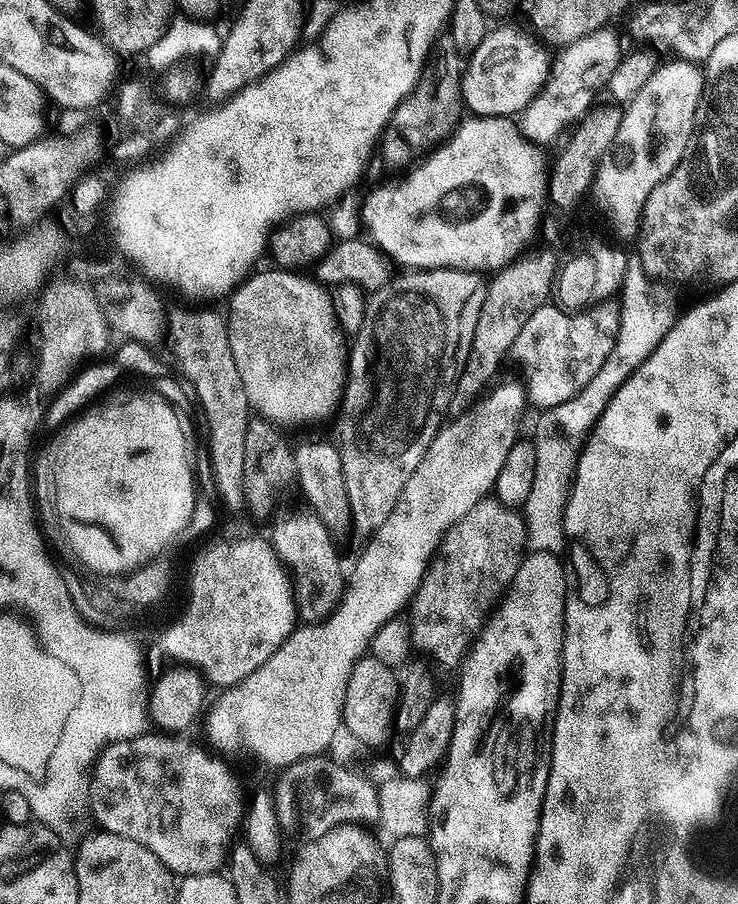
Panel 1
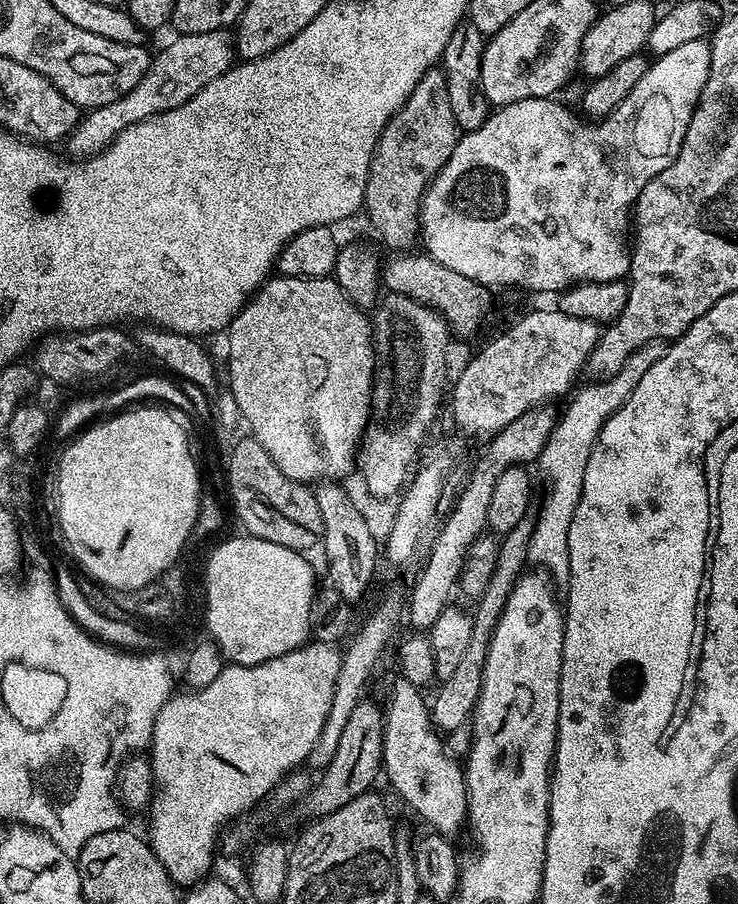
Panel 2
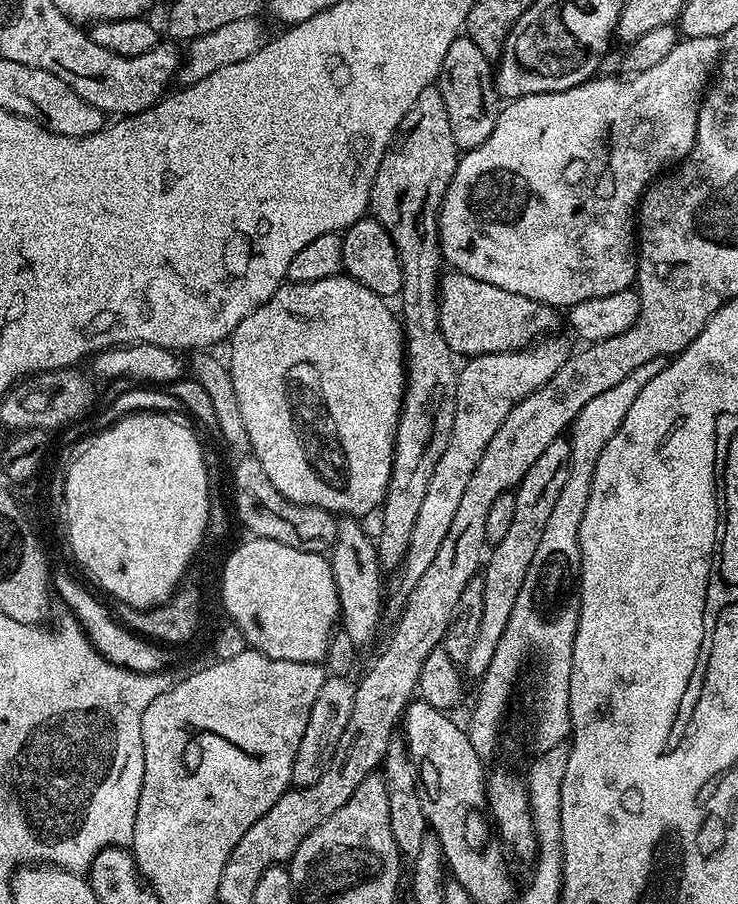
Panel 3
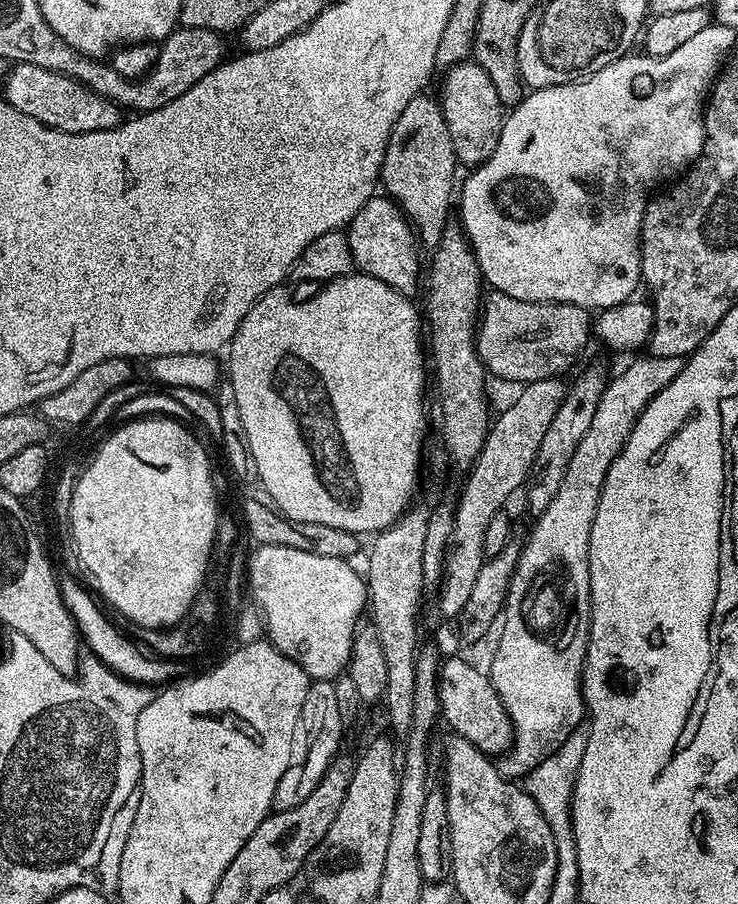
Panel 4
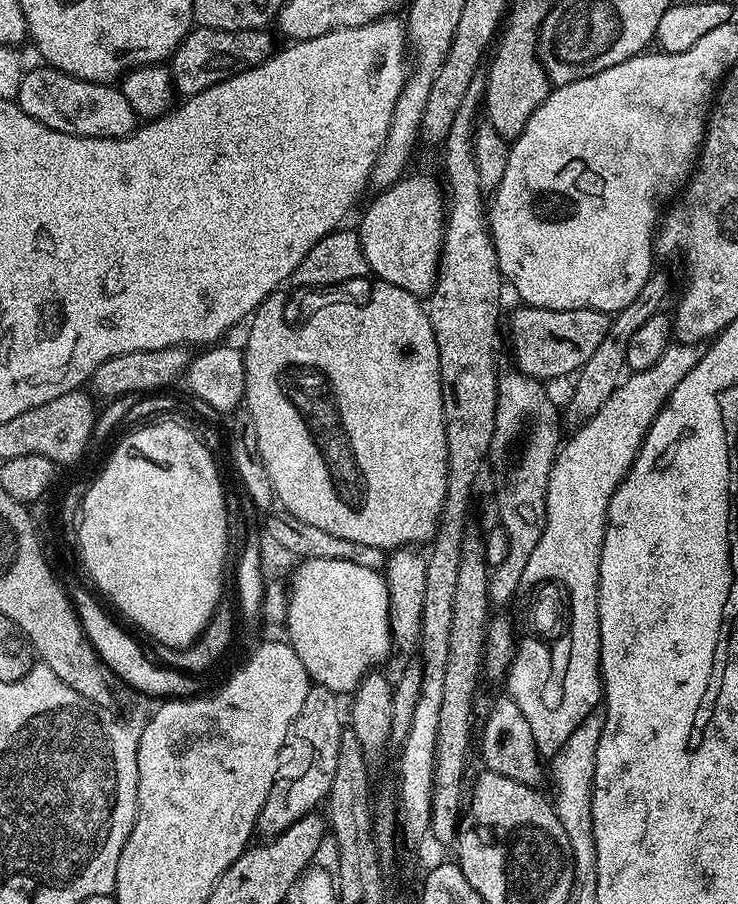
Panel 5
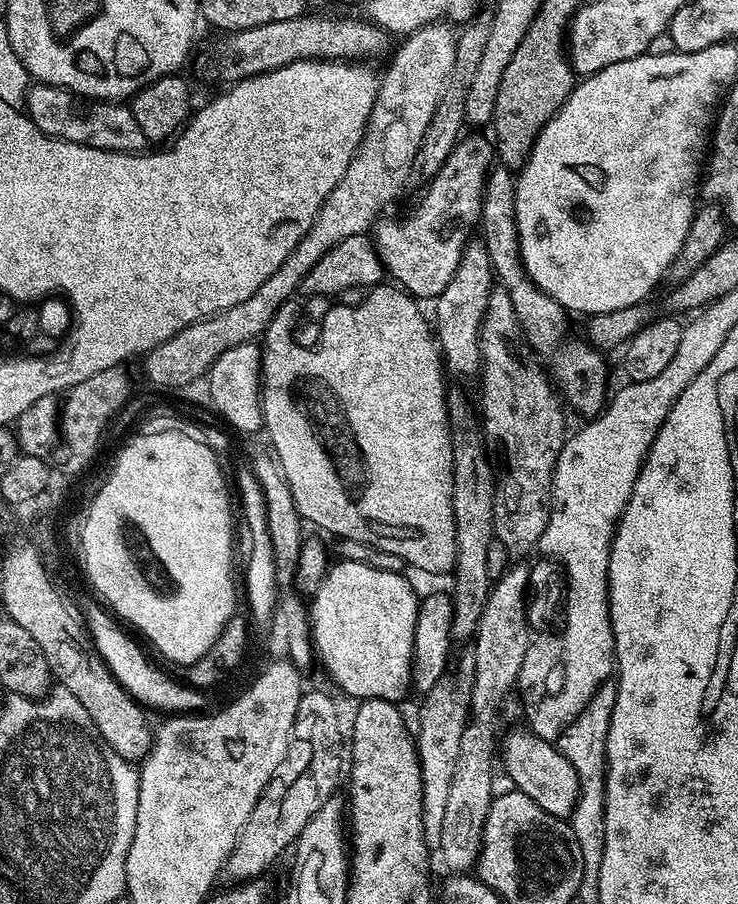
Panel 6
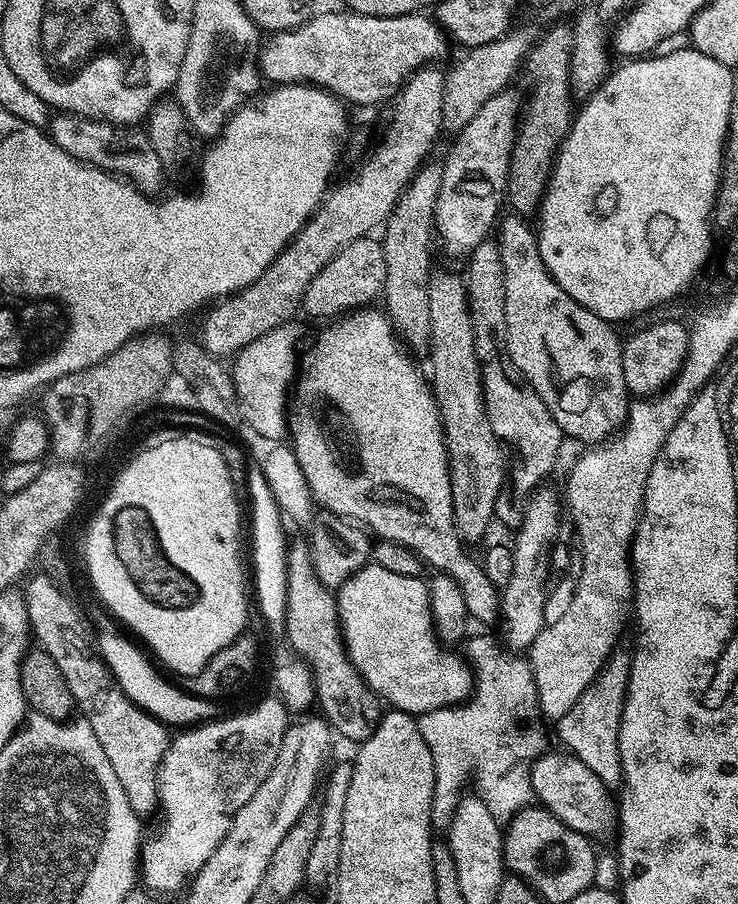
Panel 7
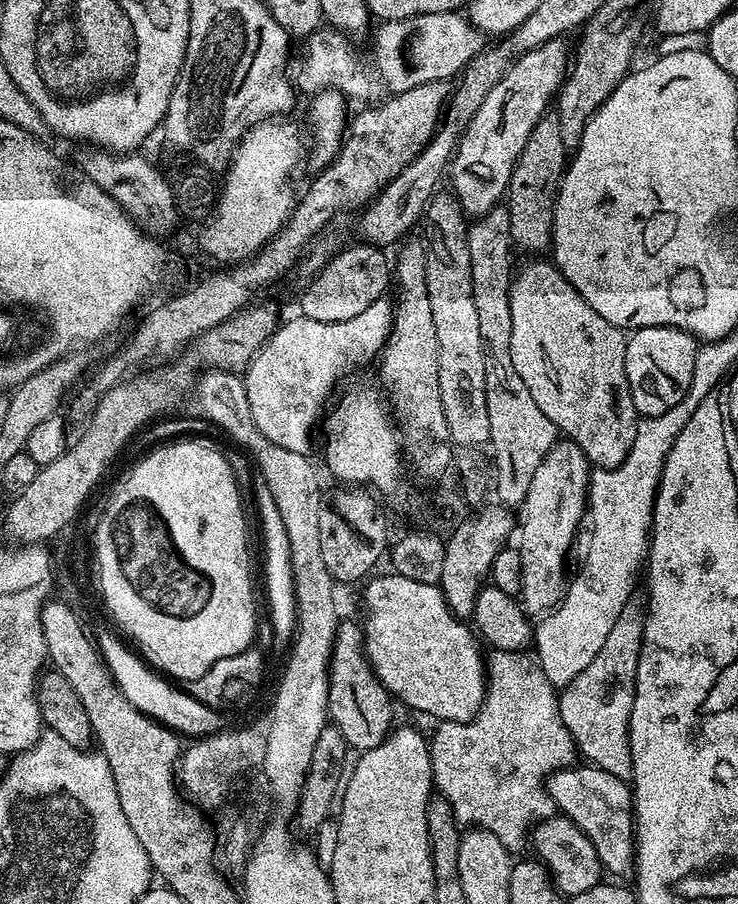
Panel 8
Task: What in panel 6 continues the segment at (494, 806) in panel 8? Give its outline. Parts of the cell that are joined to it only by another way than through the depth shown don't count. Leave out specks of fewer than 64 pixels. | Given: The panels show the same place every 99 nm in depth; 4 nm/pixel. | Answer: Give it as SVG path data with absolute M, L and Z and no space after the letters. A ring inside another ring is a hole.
M464 654L460 660L460 677L449 679L423 693L420 721L414 724L416 753L420 755L422 774L422 830L429 850L439 849L442 842L442 821L446 814L446 794L450 794L450 778L454 778L454 762L458 762L458 746L464 725L468 723L468 702L472 690L474 658Z

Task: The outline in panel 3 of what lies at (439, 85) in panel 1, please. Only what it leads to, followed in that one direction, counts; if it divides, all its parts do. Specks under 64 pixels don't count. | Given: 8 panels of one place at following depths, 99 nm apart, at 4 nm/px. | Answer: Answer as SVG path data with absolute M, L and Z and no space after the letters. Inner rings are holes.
M439 87L422 90L414 106L410 106L406 118L402 118L396 138L378 166L378 174L374 178L374 186L368 199L371 215L388 231L398 250L400 269L404 275L404 286L398 297L406 341L404 402L396 427L396 449L392 452L392 473L388 493L384 495L384 503L380 508L380 532L376 534L376 552L379 554L381 567L384 568L399 567L404 560L415 519L418 518L426 489L430 487L434 466L438 466L438 458L442 458L446 442L450 442L450 430L454 426L458 363L456 364L457 357L450 350L440 329L440 277L446 264L444 254L440 251L440 207L454 178L460 157L454 134L450 134L450 118L446 115L446 102L442 102Z

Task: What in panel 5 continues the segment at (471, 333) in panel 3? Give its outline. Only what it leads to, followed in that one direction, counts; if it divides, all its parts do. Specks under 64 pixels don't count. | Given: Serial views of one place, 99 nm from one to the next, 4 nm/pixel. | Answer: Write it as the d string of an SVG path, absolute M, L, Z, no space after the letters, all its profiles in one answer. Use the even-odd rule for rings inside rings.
M519 306L506 320L506 336L512 343L512 356L516 359L515 371L541 382L556 380L559 376L571 377L579 372L590 354L606 338L610 323L609 313L583 308L582 310L550 310Z

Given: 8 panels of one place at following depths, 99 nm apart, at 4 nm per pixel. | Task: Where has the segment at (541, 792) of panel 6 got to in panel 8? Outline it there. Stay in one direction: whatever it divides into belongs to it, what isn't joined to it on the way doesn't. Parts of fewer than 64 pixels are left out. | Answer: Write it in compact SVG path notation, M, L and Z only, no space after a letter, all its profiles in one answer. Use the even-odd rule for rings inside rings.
M583 766L559 768L548 777L548 793L557 809L569 816L594 842L600 867L609 877L631 877L636 866L636 818L632 810L632 789L623 776L606 774L606 770Z

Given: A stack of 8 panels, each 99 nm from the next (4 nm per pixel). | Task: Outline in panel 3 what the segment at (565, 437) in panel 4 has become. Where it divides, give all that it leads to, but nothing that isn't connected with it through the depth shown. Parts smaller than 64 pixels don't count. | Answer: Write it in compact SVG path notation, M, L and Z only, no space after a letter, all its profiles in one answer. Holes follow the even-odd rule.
M557 438L542 450L542 455L534 461L534 466L526 470L522 482L514 489L514 515L509 531L501 542L493 545L487 555L483 570L483 608L481 625L463 671L473 678L486 674L490 666L490 658L494 658L494 650L498 650L498 642L506 630L510 614L514 610L514 602L518 592L525 584L534 555L542 540L543 531L546 530L547 519L551 517L554 505L558 503L558 494L562 494L562 486L566 486L566 478L570 470L570 439Z

